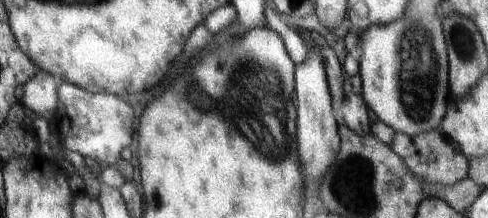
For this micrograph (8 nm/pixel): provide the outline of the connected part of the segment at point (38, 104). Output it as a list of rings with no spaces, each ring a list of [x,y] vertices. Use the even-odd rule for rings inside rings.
[[[41,70],[38,76],[34,76],[24,86],[24,95],[21,103],[28,109],[29,113],[53,120],[60,102],[60,86],[52,72]]]

